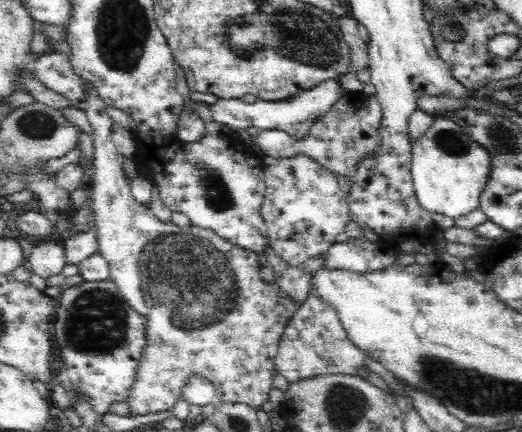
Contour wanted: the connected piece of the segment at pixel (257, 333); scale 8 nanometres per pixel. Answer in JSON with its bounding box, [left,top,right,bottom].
[83,79,298,415]

